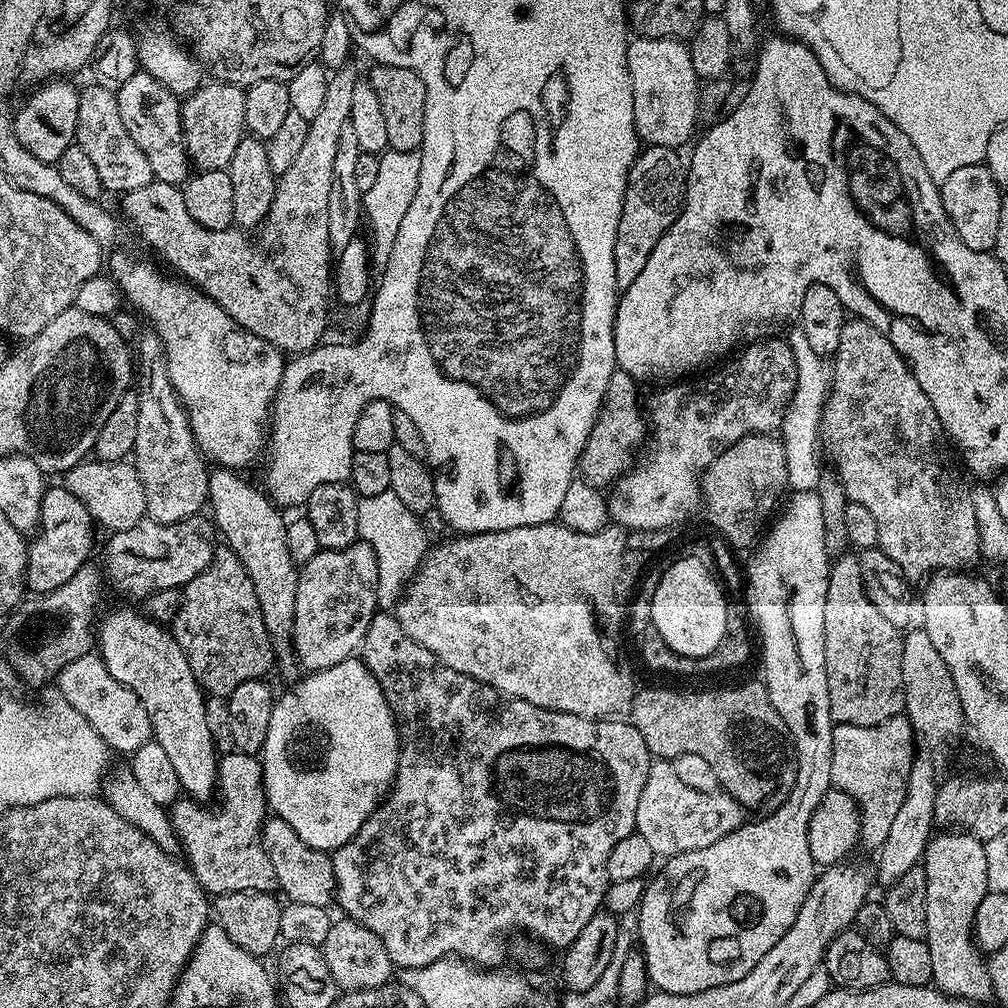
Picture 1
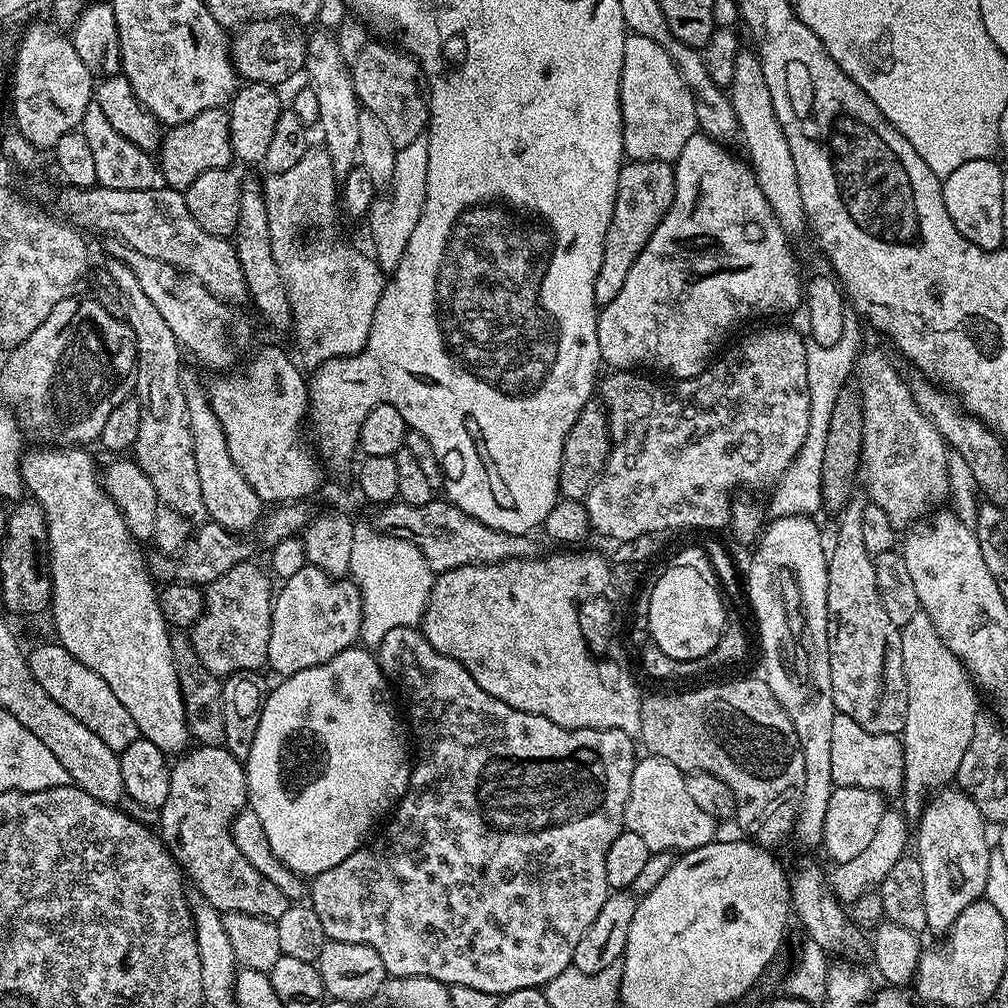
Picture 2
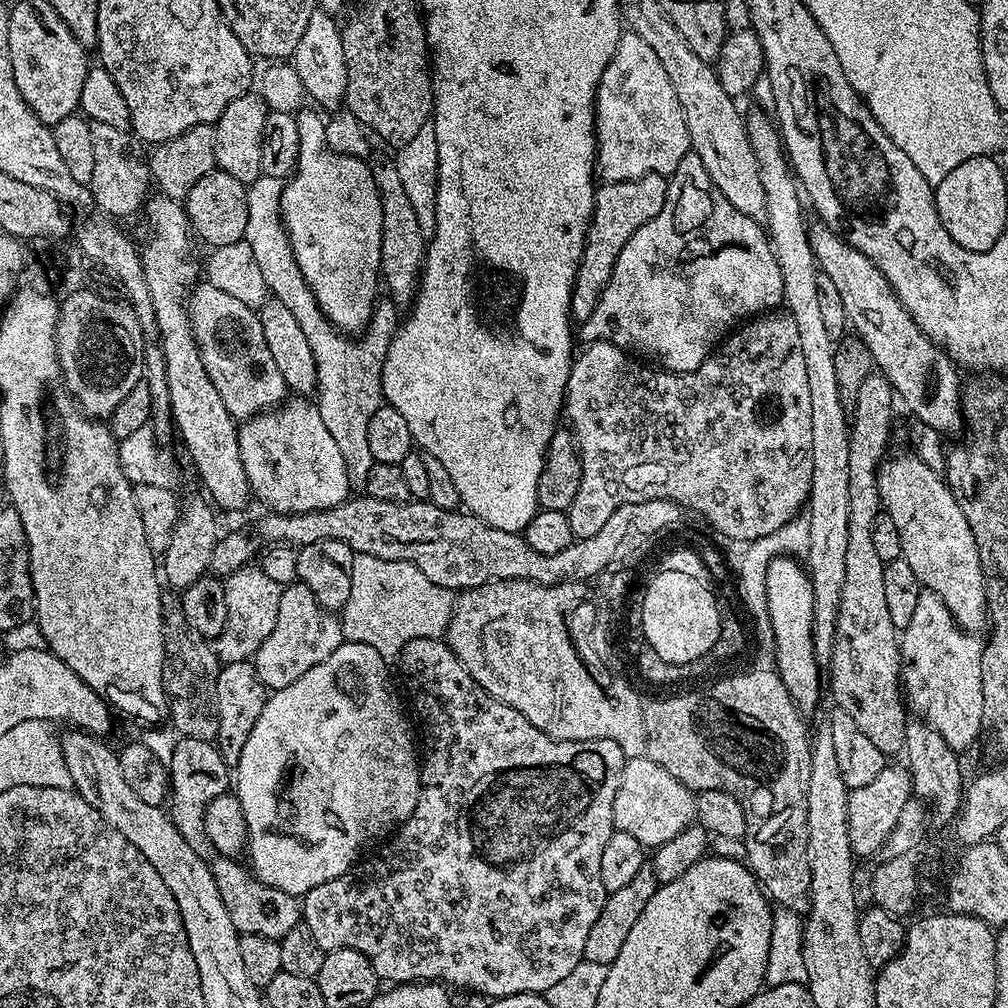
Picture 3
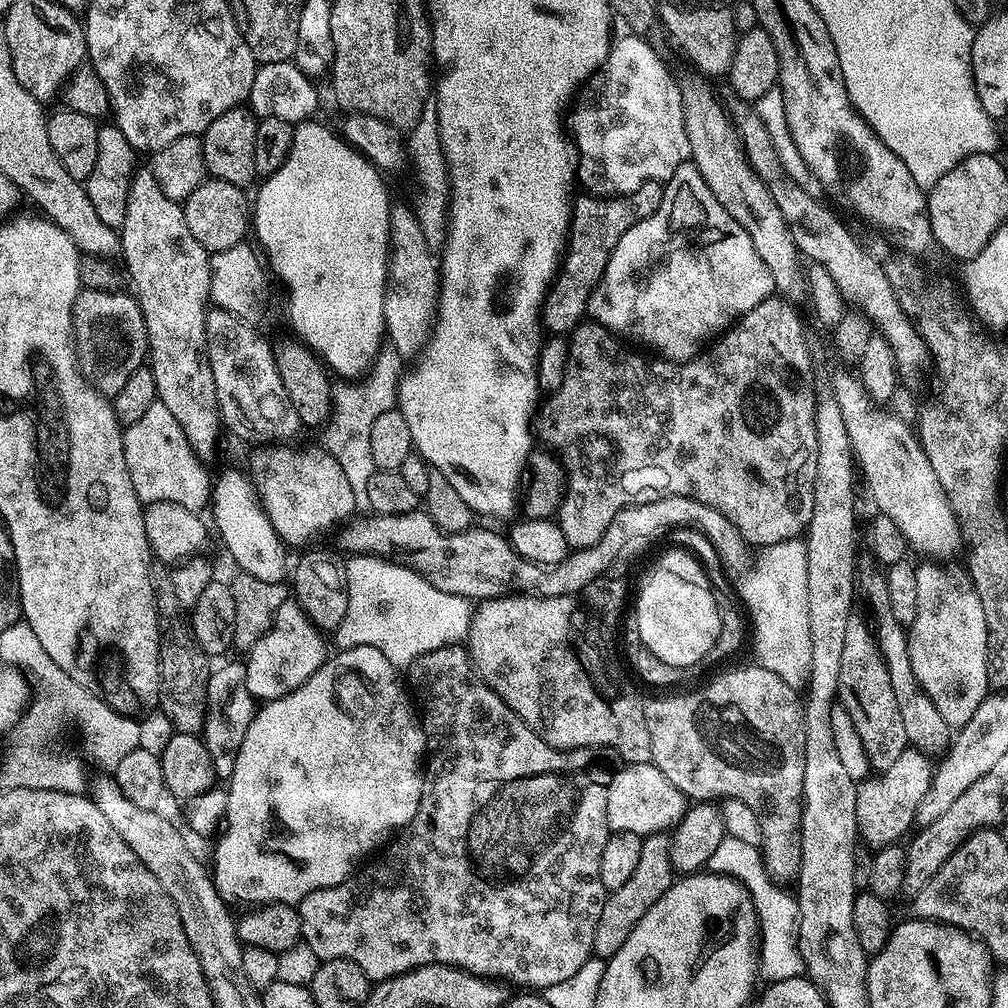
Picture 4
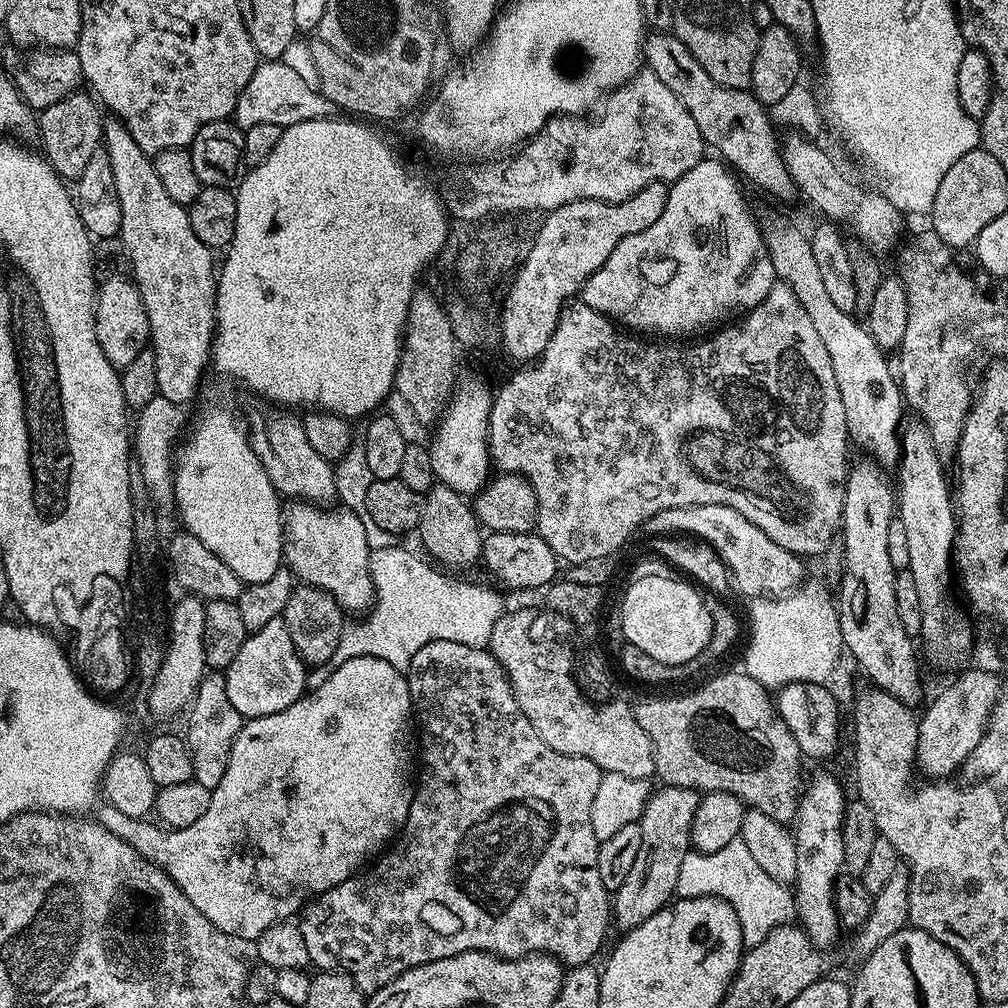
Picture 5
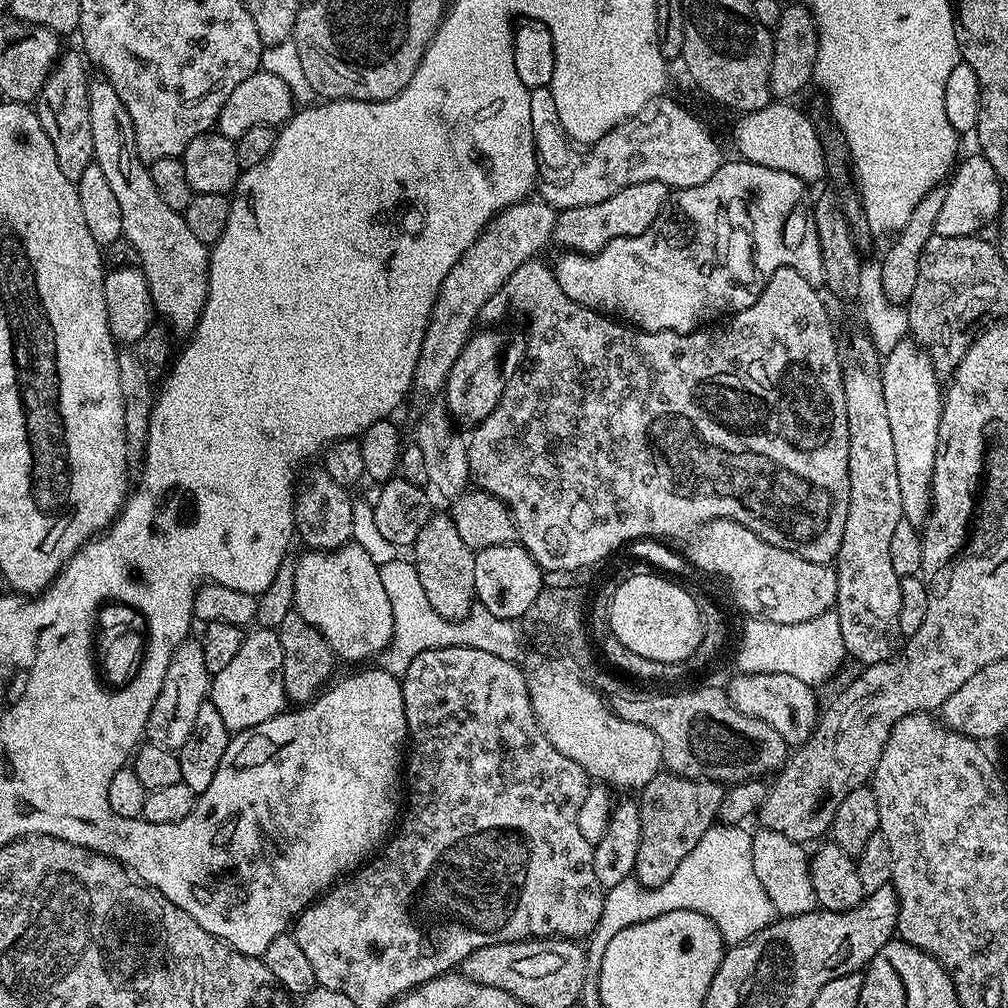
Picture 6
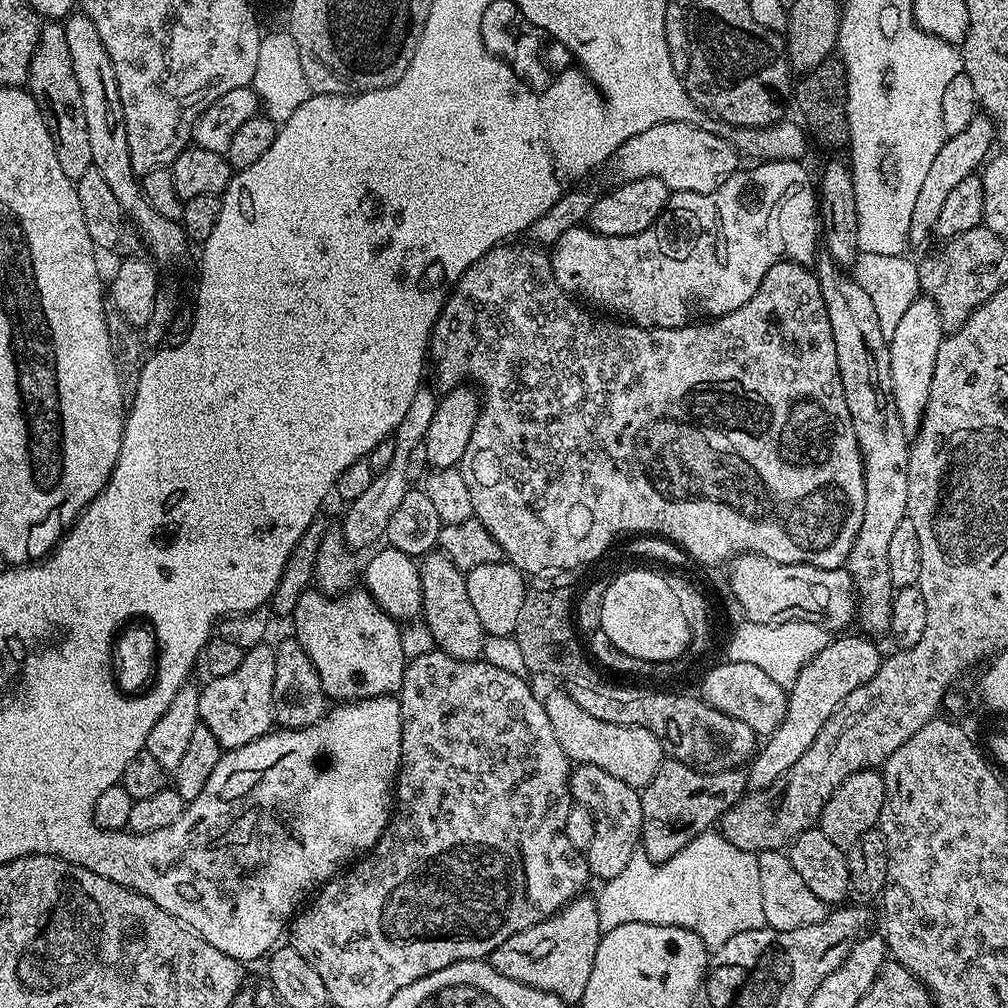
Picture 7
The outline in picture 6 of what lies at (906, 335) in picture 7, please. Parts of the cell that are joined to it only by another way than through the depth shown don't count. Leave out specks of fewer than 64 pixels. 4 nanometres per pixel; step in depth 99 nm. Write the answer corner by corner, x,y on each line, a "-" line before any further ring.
911,338
900,340
883,357
880,370
882,394
886,398
886,418
890,421
890,430
894,433
894,459
898,465
898,486
902,493
904,519
917,526
928,519
928,510
932,506
932,471
934,454
938,448
938,426
942,418
942,382
940,384
936,367
927,352

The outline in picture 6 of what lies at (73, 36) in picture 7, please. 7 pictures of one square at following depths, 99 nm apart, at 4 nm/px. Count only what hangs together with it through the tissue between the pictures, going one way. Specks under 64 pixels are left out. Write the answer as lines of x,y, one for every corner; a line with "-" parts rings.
97,78
88,85
88,97
90,135
94,138
92,158
102,166
102,174
106,174
114,198
118,198
118,206
122,209
123,237
137,251
138,267
144,273
146,286
150,286
155,315
175,335
177,332
181,338
187,338
196,329
206,306
209,245
198,242
190,226
186,226
183,215
170,210
170,206
162,202
162,194
158,194
154,187
149,165
138,154
134,122
130,122
130,114
126,106
122,106
118,90
114,90
108,80

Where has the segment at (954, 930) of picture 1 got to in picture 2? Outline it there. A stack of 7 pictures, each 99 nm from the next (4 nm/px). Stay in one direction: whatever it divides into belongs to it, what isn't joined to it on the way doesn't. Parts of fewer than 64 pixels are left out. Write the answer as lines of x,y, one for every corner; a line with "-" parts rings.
956,786
939,789
915,825
914,855
922,866
922,899
926,902
929,933
947,933
958,914
962,914
970,902
983,897
993,851
984,827
986,821
978,806

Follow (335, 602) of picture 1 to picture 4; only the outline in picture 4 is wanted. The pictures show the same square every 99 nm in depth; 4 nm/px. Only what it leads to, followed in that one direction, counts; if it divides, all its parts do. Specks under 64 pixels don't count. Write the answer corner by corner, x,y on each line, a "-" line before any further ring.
295,599
282,602
282,606
278,606
278,614
274,614
270,630
266,630
266,634
262,634
262,638
258,638
258,642
254,642
254,646
246,652
246,686
252,697
260,702
277,700
302,686
310,674
324,665
326,651
323,639
325,637
308,621

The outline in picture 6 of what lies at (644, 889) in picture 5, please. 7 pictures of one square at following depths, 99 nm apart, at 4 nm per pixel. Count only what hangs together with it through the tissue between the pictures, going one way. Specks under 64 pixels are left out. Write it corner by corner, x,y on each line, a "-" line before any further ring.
662,770
650,782
646,782
644,788
639,789
638,803
640,805
640,817
642,818
642,838
638,842
638,858
636,859
636,871
634,879
644,888
657,888
682,866
682,858
698,846
702,834
710,830
717,823
720,807
724,804
725,785
713,780
691,780
685,776
678,776
675,772

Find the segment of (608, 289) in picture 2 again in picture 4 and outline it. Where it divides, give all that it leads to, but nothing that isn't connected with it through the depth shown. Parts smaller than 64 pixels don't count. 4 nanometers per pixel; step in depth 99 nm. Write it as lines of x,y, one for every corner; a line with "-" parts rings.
651,180
638,186
638,190
628,196
601,198
580,194
573,199
566,247
563,249
554,283
549,287
542,305
542,324
547,331
549,328
552,332
568,334
585,319
592,289
602,278
606,262
610,262
610,254
614,246
618,246
618,238
622,238
622,234
626,234
630,226
655,214
658,206
662,206
663,197
664,184
659,180

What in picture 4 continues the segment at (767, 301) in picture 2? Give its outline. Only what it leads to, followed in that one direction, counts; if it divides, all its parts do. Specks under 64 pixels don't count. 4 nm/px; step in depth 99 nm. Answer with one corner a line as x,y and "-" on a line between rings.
689,162
678,166
678,170
674,170
672,177
664,184
662,206
658,206
655,214
630,226
630,230
626,230
626,234
622,234
622,238
618,238
618,246
614,246
614,250
610,254
610,262
606,262
606,270
602,274
602,278
592,289
592,296
588,299
587,315
595,323
615,332
617,337
633,336
634,339
641,340
642,343
649,344
652,348
657,348
660,351
657,353
663,359
683,362
700,355
702,346
715,341
744,313
754,310
754,306
758,306
758,302
773,295
773,291
768,288
768,279
770,279
770,270
766,270
766,262
762,262
762,258
758,258
758,254
754,250
754,242
750,242
750,234
746,234
746,230
742,230
742,226
738,226
738,222
734,218
730,218
730,214
718,202
718,198
714,198
710,186
706,184
695,164

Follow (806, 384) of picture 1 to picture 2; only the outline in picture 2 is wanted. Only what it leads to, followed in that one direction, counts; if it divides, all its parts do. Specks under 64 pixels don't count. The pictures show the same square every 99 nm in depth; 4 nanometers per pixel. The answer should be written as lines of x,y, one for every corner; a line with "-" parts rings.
850,303
842,306
842,333
834,346
818,347
816,343
806,342
807,346
807,380
810,386
810,426
807,428
806,438
802,448
794,458
779,482
771,491
769,504
766,504
767,515
771,519
797,515
815,515
820,512
822,505
821,480
822,461
828,437
828,426
836,396
849,378
853,375
858,355
862,345
862,318
856,308

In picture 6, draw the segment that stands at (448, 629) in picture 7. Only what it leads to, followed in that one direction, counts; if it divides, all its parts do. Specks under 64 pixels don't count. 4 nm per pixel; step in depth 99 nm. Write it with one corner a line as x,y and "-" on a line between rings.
435,513
426,526
418,532
418,538
412,545
412,557
418,578
430,601
430,606
447,620
460,620
468,616
474,606
476,591
474,590
474,558
473,549
468,548
459,537
451,515

